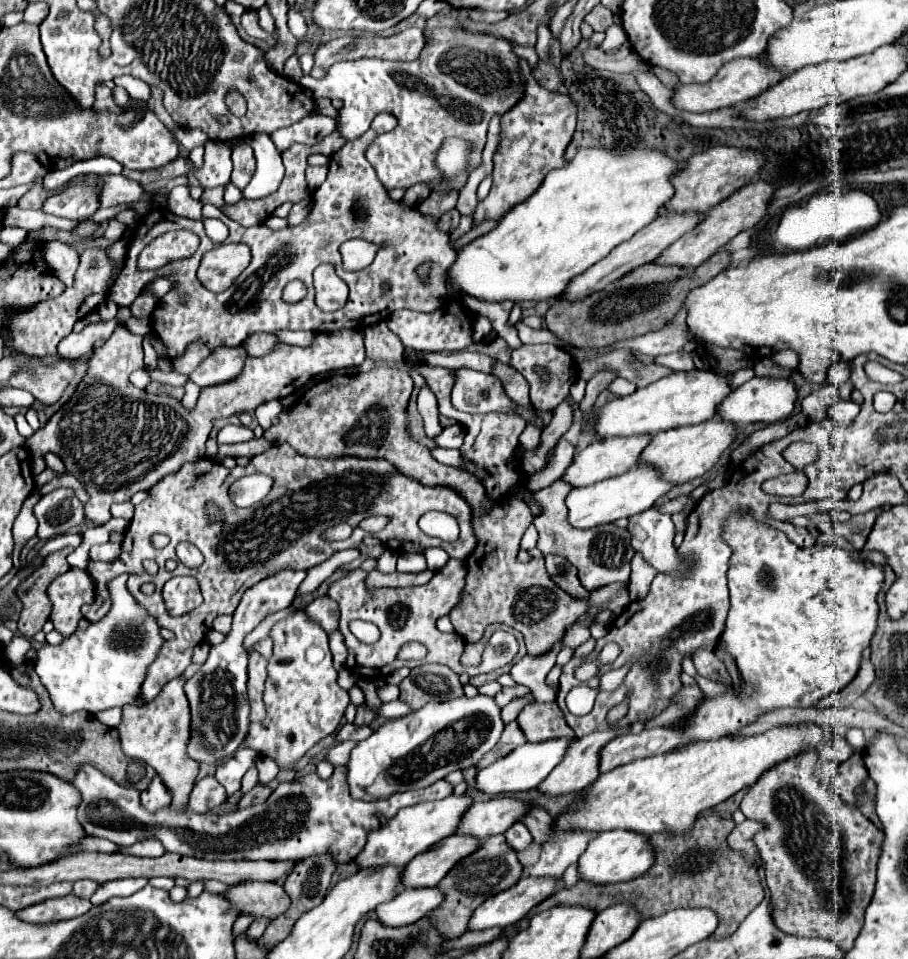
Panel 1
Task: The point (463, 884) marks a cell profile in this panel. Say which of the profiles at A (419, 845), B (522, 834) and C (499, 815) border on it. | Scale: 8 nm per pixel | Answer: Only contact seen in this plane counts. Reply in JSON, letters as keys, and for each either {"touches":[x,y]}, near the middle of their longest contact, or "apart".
{"A":"apart","B":{"touches":[509,844]},"C":{"touches":[493,835]}}

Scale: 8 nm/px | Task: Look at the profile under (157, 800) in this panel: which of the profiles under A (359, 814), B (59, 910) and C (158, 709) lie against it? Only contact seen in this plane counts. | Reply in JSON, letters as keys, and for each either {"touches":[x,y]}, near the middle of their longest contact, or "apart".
{"A":{"touches":[147,808]},"B":"apart","C":{"touches":[165,786]}}

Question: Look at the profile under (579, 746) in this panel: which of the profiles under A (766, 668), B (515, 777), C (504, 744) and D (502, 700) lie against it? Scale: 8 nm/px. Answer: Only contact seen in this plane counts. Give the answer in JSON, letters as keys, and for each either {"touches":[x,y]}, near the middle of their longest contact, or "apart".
{"A":{"touches":[605,745]},"B":{"touches":[557,765]},"C":"apart","D":"apart"}

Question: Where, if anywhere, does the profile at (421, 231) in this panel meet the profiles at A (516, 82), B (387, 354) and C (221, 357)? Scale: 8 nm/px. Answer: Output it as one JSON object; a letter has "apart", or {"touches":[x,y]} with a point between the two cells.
{"A":{"touches":[373,139]},"B":{"touches":[373,324]},"C":{"touches":[226,347]}}

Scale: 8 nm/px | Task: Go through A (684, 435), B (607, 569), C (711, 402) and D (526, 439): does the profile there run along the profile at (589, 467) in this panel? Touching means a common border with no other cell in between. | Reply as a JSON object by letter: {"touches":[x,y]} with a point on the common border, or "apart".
{"A":{"touches":[643,449]},"B":{"touches":[566,482]},"C":{"touches":[625,436]},"D":"apart"}

